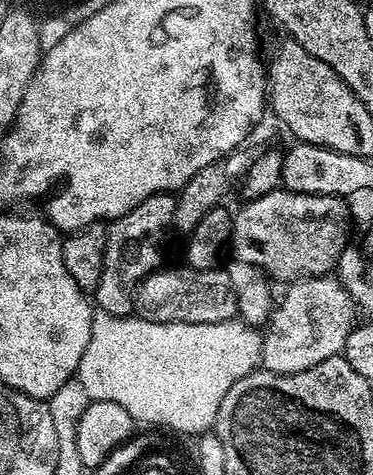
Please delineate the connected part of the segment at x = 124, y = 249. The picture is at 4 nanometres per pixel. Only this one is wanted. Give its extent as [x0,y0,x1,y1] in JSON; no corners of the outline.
[94,194,178,318]

